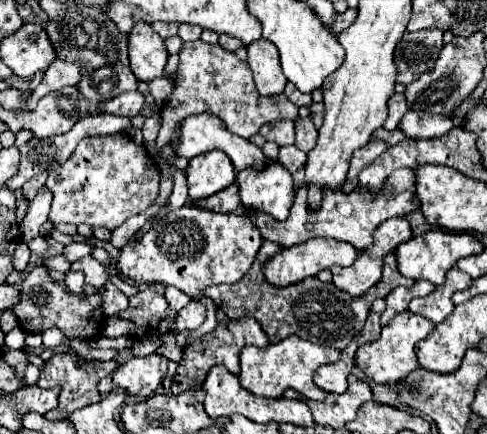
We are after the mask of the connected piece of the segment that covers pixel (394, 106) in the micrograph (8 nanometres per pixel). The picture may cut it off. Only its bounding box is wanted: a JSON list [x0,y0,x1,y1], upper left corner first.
[383,94,409,130]

